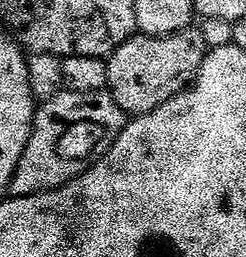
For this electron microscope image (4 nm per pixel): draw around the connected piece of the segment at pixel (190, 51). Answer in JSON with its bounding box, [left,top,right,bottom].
[105,30,203,117]

